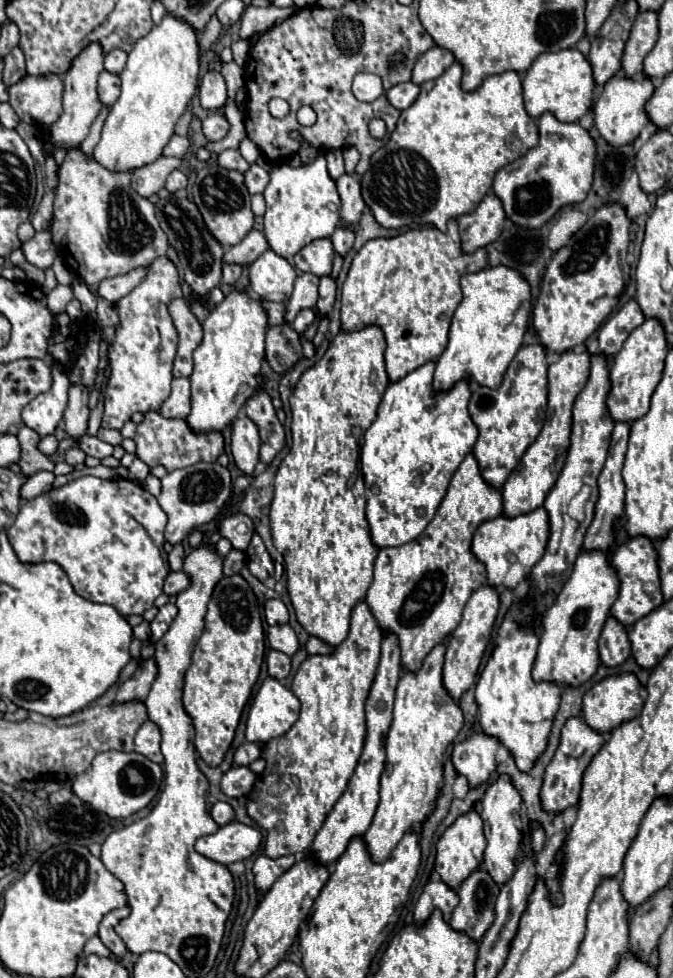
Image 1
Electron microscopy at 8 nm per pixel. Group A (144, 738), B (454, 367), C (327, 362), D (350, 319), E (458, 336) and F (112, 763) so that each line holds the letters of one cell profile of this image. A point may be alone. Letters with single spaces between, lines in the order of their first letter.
A
B E
C
D
F

